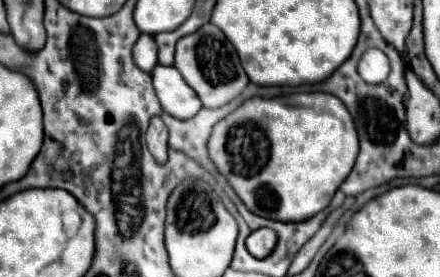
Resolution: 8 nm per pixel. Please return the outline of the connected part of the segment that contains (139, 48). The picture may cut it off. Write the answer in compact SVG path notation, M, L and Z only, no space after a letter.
M141 34L133 46L133 60L143 72L151 72L157 66L157 44L151 34Z

